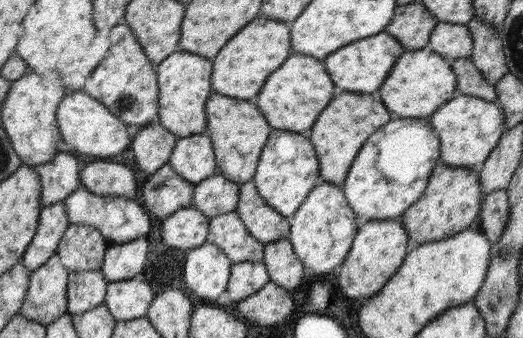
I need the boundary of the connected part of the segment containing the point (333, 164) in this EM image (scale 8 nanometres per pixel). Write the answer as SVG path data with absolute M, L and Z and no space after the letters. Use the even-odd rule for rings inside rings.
M337 91L332 103L328 102L320 115L317 115L310 133L307 133L319 161L321 182L336 184L341 188L356 154L366 139L392 118L389 109L386 109L377 94Z

